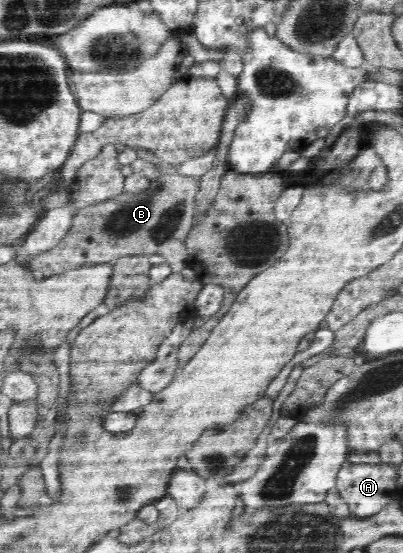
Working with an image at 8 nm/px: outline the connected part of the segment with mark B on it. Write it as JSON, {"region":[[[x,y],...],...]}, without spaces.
{"region":[[[167,173],[152,180],[146,192],[122,192],[101,203],[76,209],[66,236],[54,248],[32,256],[26,267],[50,277],[84,265],[114,263],[124,256],[161,254],[172,273],[181,273],[188,266],[185,240],[193,227],[198,190],[199,178]]]}

